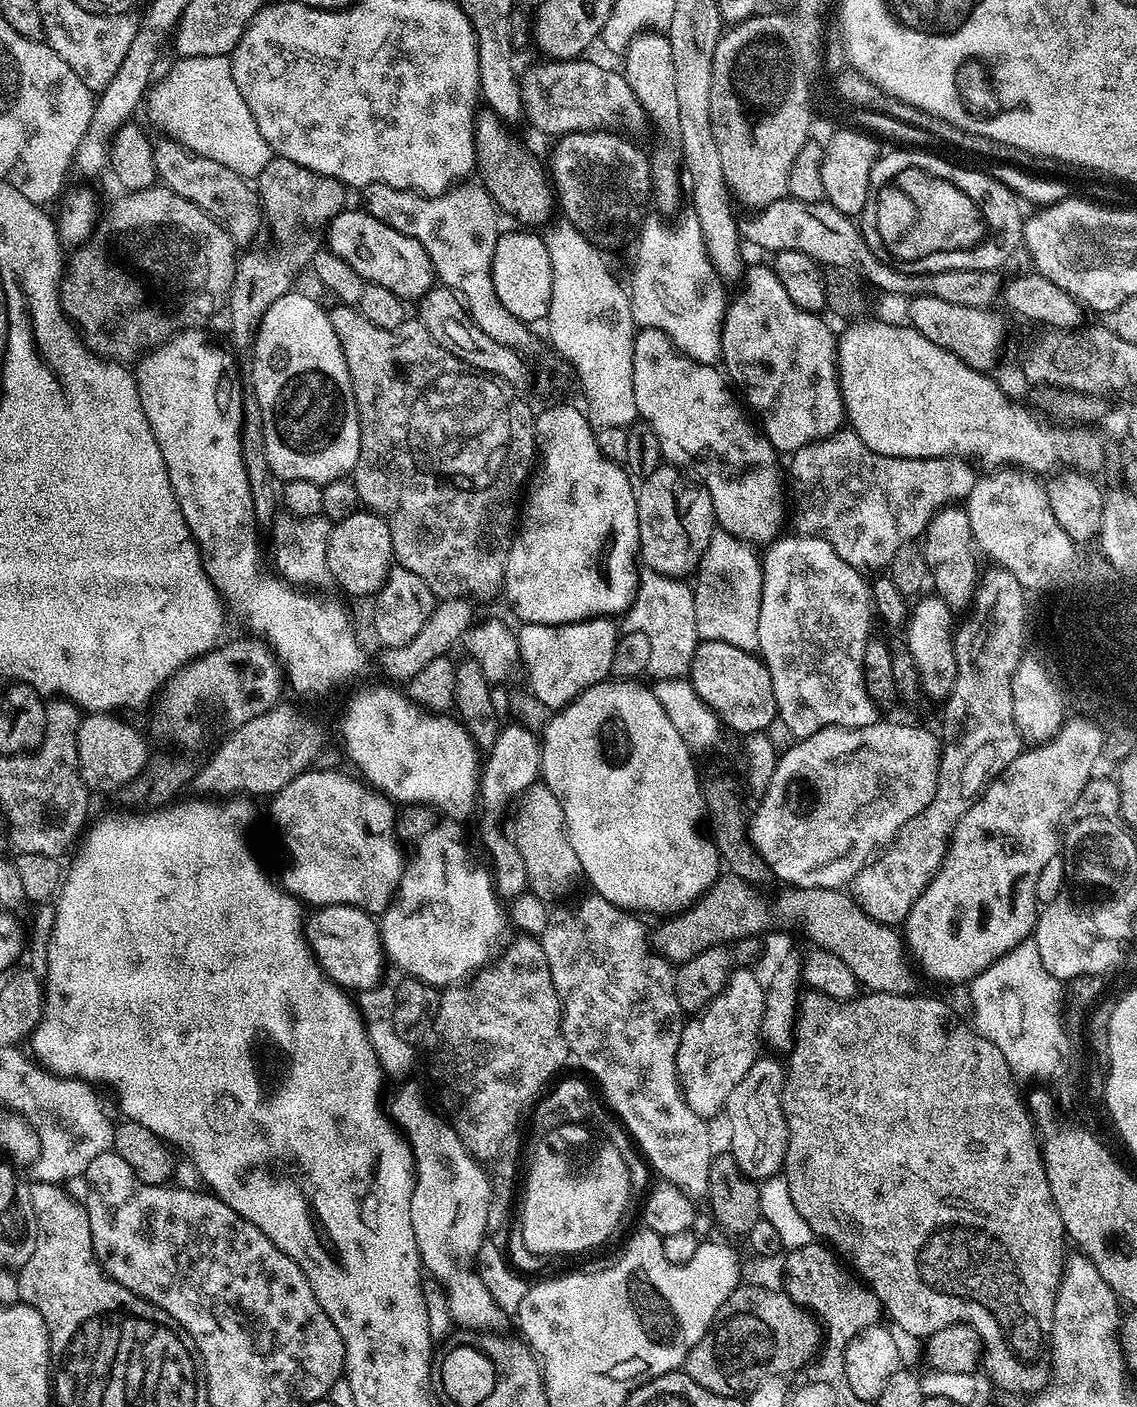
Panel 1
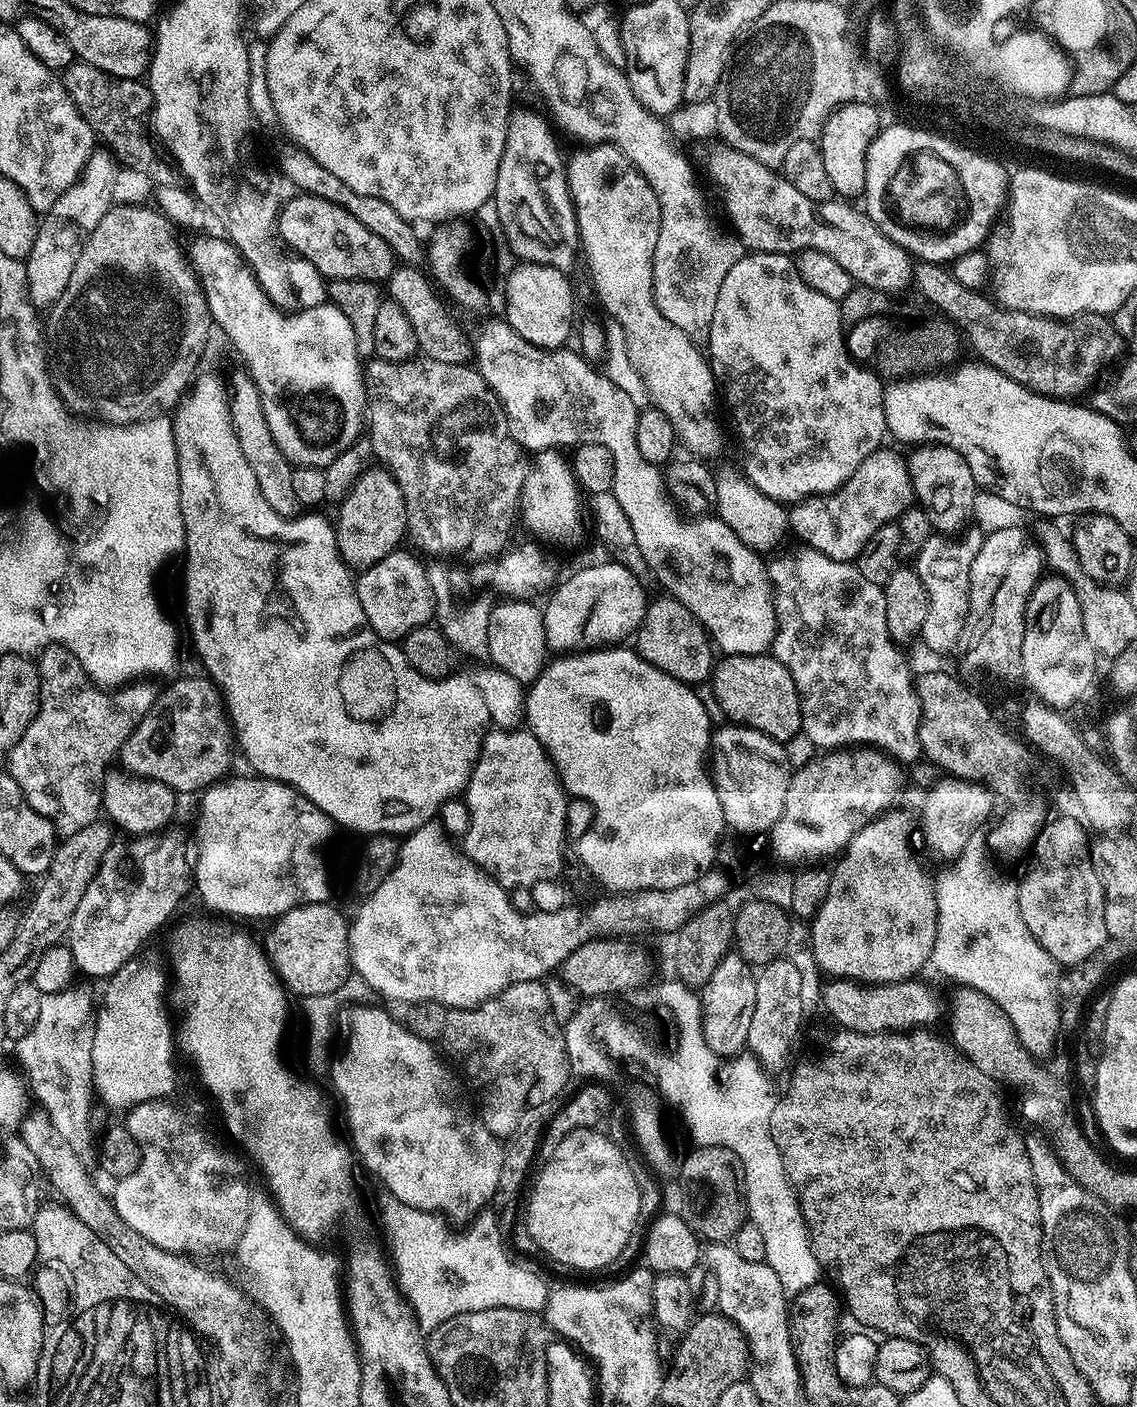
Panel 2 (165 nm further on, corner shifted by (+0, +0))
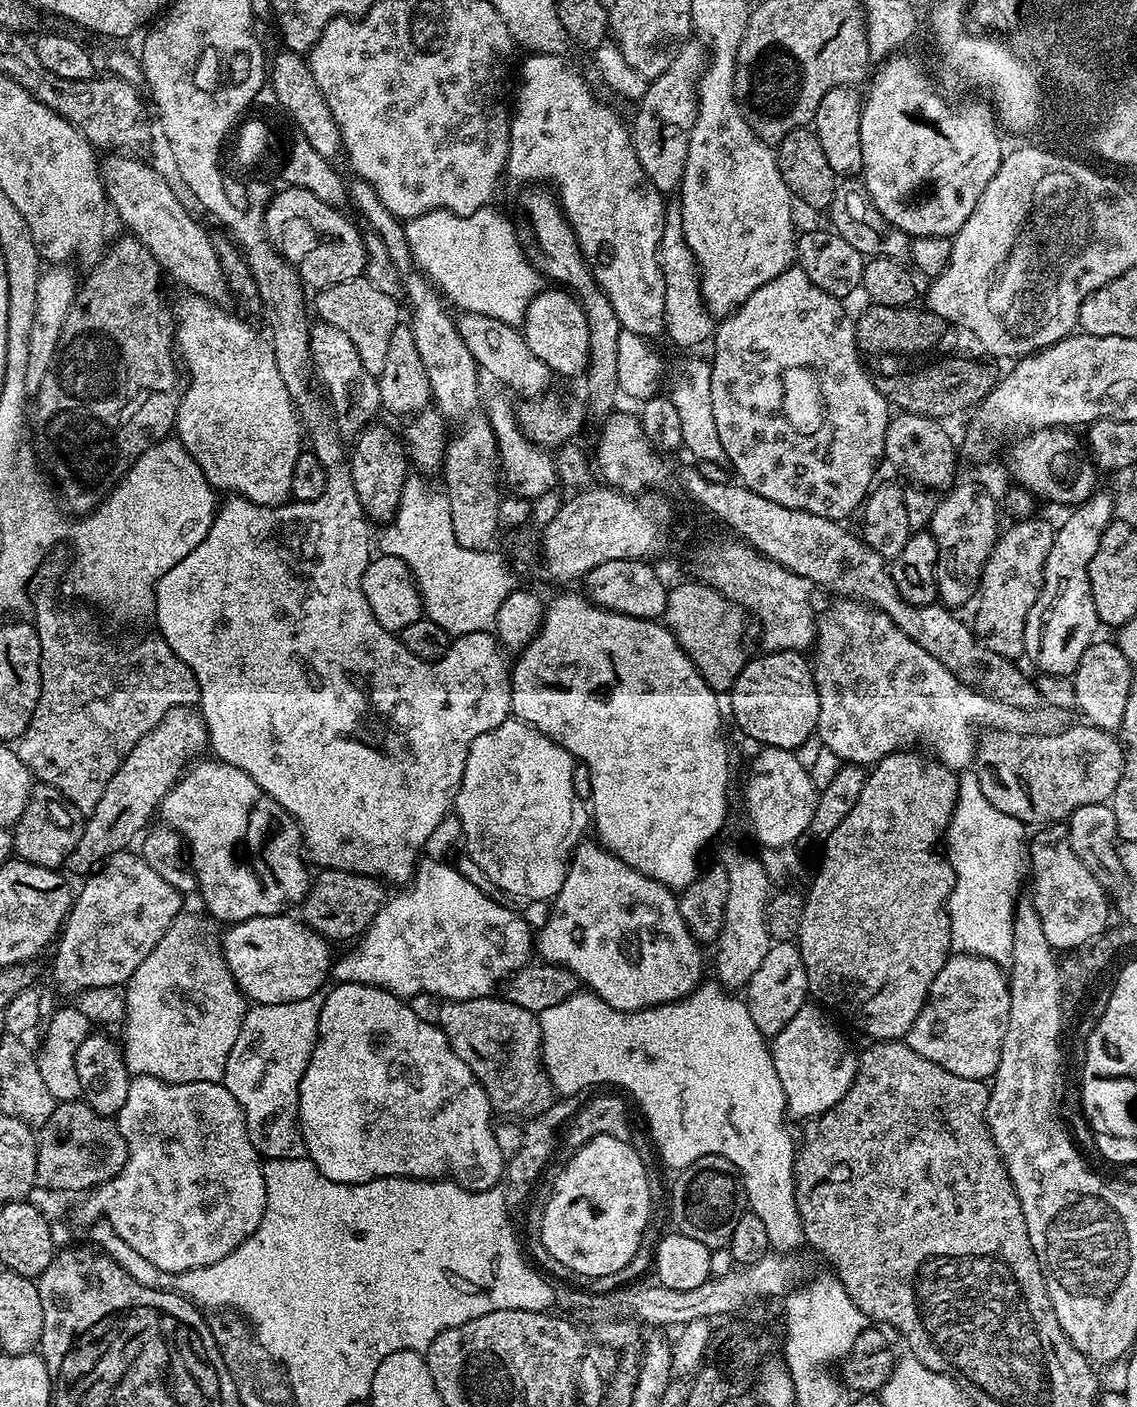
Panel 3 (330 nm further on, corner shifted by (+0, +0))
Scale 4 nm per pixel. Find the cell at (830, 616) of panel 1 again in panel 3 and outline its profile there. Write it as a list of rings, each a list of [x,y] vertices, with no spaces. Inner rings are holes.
[[[847,598],[833,599],[833,604],[828,609],[821,611],[818,616],[816,625],[816,639],[814,641],[814,653],[816,652],[816,660],[811,661],[812,677],[816,683],[818,690],[818,726],[816,727],[816,736],[821,740],[840,762],[849,764],[859,764],[863,766],[874,766],[882,758],[886,758],[891,752],[899,752],[901,750],[911,749],[916,743],[925,744],[929,748],[931,755],[935,757],[939,763],[945,768],[953,770],[964,770],[975,761],[976,745],[978,743],[978,733],[981,730],[999,730],[1002,732],[1039,732],[1047,734],[1057,727],[1056,724],[1060,720],[1061,713],[1056,710],[1037,711],[1035,714],[1029,714],[1023,708],[1015,708],[1014,706],[1006,706],[1002,702],[998,702],[994,698],[990,698],[984,692],[977,692],[976,689],[961,684],[953,672],[946,670],[946,666],[942,666],[942,662],[938,662],[938,658],[934,658],[931,654],[926,654],[926,650],[922,650],[922,646],[918,646],[918,642],[914,642],[910,638],[906,638],[906,634],[902,634],[902,630],[898,630],[898,626],[894,626],[894,622],[886,614],[876,611],[869,604],[861,604],[859,600],[850,600]]]

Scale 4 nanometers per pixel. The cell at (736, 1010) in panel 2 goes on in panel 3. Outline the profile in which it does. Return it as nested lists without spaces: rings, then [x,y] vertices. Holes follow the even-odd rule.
[[[728,844],[724,848],[722,867],[730,878],[730,894],[726,898],[724,925],[720,937],[714,941],[716,948],[715,979],[725,989],[743,989],[754,978],[754,970],[762,966],[762,958],[766,958],[768,949],[774,941],[768,933],[768,907],[770,899],[770,883],[763,869],[759,855],[744,848],[735,848]]]

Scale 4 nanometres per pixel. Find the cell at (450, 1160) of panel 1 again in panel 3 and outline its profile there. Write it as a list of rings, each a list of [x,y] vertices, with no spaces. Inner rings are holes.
[[[341,984],[325,995],[322,1014],[320,1015],[320,1031],[316,1044],[307,1057],[308,1065],[304,1073],[298,1076],[300,1093],[300,1133],[304,1136],[307,1159],[326,1178],[339,1184],[365,1184],[371,1180],[379,1180],[381,1176],[411,1176],[414,1180],[430,1180],[433,1178],[451,1178],[467,1190],[467,1192],[488,1192],[503,1181],[506,1171],[506,1152],[500,1149],[496,1136],[492,1133],[492,1103],[479,1078],[472,1073],[470,1066],[454,1054],[446,1034],[437,1025],[422,1022],[418,1014],[414,1014],[411,1003],[401,997],[387,992],[385,988],[375,988],[369,984]]]

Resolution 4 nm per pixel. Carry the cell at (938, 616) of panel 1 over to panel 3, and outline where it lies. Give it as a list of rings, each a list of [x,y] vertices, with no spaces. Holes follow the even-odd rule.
[[[957,483],[937,499],[930,531],[938,546],[936,594],[945,608],[960,610],[971,596],[973,599],[977,595],[980,575],[1001,528],[995,498],[976,484]]]

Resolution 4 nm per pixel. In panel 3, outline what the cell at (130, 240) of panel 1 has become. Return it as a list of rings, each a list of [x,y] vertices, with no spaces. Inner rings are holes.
[[[124,234],[121,240],[116,240],[113,244],[111,241],[100,259],[87,271],[88,277],[85,280],[83,277],[82,283],[77,287],[76,297],[70,306],[70,314],[66,314],[66,323],[62,325],[62,338],[58,338],[58,350],[56,351],[58,367],[55,369],[54,378],[44,380],[34,398],[34,412],[36,408],[34,452],[39,463],[50,473],[51,479],[62,497],[63,507],[72,514],[93,512],[99,504],[103,504],[108,493],[121,480],[125,479],[127,473],[132,469],[132,464],[143,452],[150,450],[150,446],[154,446],[160,440],[167,440],[173,435],[176,427],[176,412],[179,410],[182,395],[182,372],[178,367],[177,353],[174,351],[174,312],[169,301],[168,304],[164,301],[164,292],[160,289],[160,276],[162,277],[160,263],[153,258],[150,250],[146,250],[146,246],[142,246],[140,240],[131,234]]]

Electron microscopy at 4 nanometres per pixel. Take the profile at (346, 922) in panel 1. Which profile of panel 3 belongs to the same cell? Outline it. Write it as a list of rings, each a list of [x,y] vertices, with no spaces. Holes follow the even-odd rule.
[[[292,914],[278,916],[259,916],[242,920],[231,925],[228,933],[223,933],[222,947],[225,962],[228,963],[230,974],[234,976],[237,986],[249,1001],[258,1004],[285,1004],[298,1002],[302,998],[310,998],[310,994],[321,991],[324,983],[330,980],[334,963],[334,955],[329,941],[309,928],[303,919],[292,917]]]

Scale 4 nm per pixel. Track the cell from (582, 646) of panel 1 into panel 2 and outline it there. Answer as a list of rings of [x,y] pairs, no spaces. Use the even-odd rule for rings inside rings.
[[[617,562],[609,563],[592,564],[589,568],[580,568],[573,576],[566,577],[564,581],[561,579],[547,593],[543,601],[545,604],[542,604],[545,642],[553,653],[556,651],[556,654],[579,654],[589,650],[603,650],[627,641],[624,640],[627,636],[628,639],[635,637],[636,631],[640,629],[640,623],[650,603],[650,596],[644,593],[645,581],[626,566]]]

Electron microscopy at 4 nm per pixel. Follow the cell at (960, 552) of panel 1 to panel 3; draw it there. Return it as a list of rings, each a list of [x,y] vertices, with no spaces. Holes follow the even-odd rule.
[[[908,412],[895,413],[888,421],[886,430],[886,438],[884,439],[884,455],[885,461],[900,474],[912,479],[913,483],[924,488],[930,488],[935,492],[942,492],[950,488],[956,478],[956,456],[958,460],[958,448],[954,446],[954,442],[944,424],[939,419],[924,417]]]

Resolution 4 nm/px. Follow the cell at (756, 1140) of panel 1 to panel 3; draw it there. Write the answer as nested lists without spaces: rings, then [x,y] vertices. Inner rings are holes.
[[[792,942],[773,943],[768,949],[766,958],[762,958],[762,966],[754,970],[754,978],[750,978],[750,982],[746,985],[747,992],[746,1003],[750,1010],[750,1018],[754,1018],[754,1026],[758,1026],[764,1037],[776,1037],[810,996],[799,947]]]

